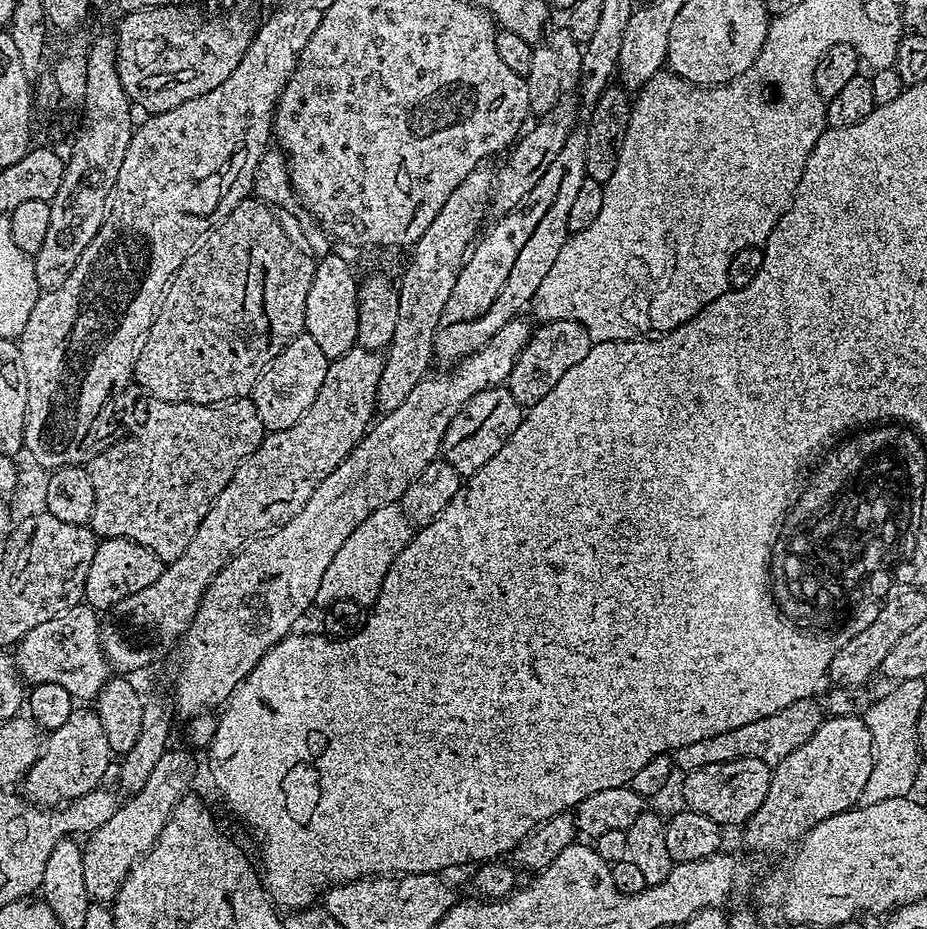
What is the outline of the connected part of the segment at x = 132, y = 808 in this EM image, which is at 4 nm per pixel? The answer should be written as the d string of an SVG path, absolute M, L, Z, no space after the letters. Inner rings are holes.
M175 746L165 748L162 758L158 758L158 762L154 765L154 770L150 770L150 778L146 778L146 786L142 786L142 790L138 790L135 794L129 795L121 803L112 821L106 826L98 826L98 830L94 830L87 837L88 844L83 845L86 890L88 891L89 900L93 902L99 902L99 900L111 902L115 900L122 882L130 874L132 867L152 849L154 842L158 842L158 836L162 834L162 828L166 826L174 806L178 806L178 802L182 797L193 791L192 783L195 780L195 754L187 752L184 748L175 748Z

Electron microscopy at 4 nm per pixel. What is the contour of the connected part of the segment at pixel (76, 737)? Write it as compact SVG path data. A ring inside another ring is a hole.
M86 706L74 708L63 726L51 729L35 766L22 781L23 795L33 804L63 806L78 797L85 796L103 783L112 751L96 712Z

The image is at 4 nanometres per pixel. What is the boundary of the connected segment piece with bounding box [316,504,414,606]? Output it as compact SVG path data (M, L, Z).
M399 504L382 506L382 510L374 510L350 538L346 538L342 550L334 554L334 562L322 574L322 586L318 586L317 601L321 605L333 604L336 600L353 600L365 606L375 604L382 590L382 582L390 570L390 566L402 554L414 535L413 525L408 523L406 514Z

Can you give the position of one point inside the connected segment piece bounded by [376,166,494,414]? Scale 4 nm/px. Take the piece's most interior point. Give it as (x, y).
(437, 258)

